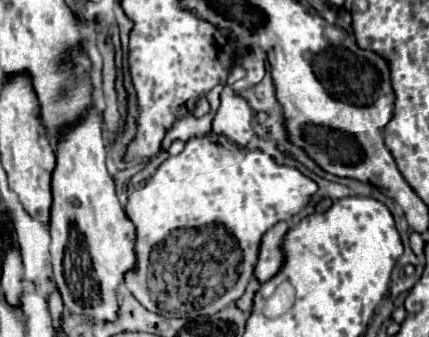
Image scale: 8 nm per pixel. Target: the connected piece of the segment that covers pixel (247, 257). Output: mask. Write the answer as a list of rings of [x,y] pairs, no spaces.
[[[222,135],[194,137],[186,143],[182,155],[166,159],[158,167],[158,171],[146,181],[146,185],[142,189],[132,191],[128,197],[126,215],[136,225],[138,263],[148,265],[148,261],[152,261],[152,249],[156,247],[156,243],[160,243],[174,229],[200,229],[200,225],[228,225],[228,229],[232,229],[234,237],[240,241],[240,249],[244,251],[244,261],[240,263],[240,277],[236,277],[236,285],[232,285],[232,289],[224,289],[224,295],[216,297],[212,305],[200,305],[200,313],[208,313],[208,315],[218,313],[228,305],[228,301],[234,303],[244,293],[248,281],[254,277],[258,249],[264,233],[272,229],[278,221],[290,221],[296,213],[300,213],[308,205],[310,195],[314,195],[316,191],[318,185],[310,177],[302,175],[296,167],[278,165],[262,149],[238,147],[236,143],[232,143]]]

